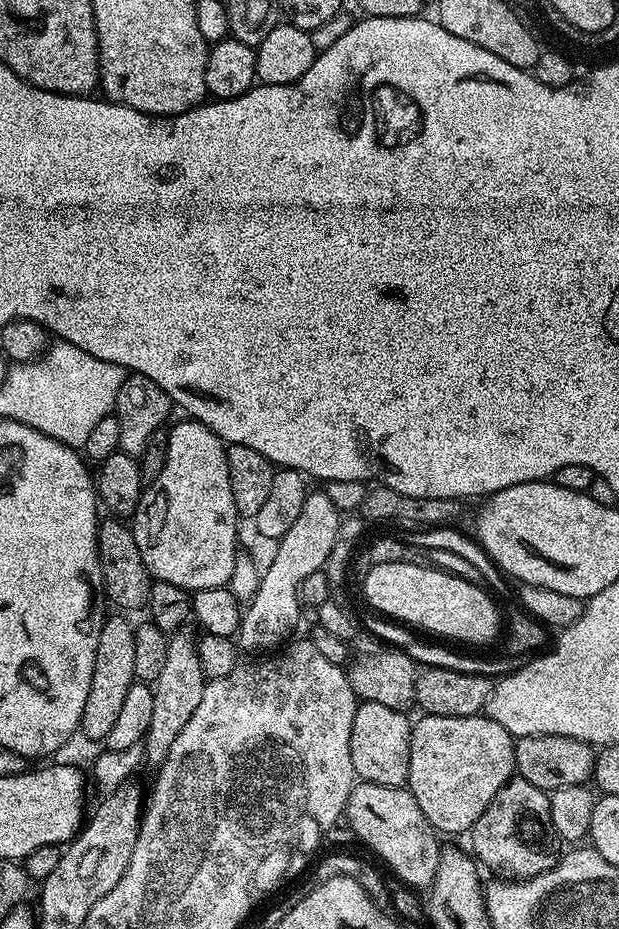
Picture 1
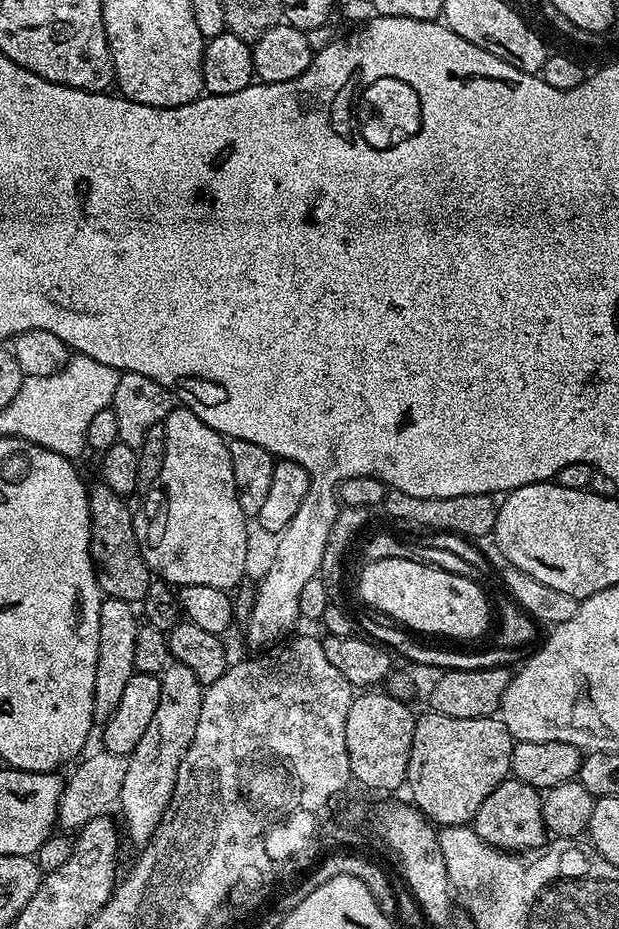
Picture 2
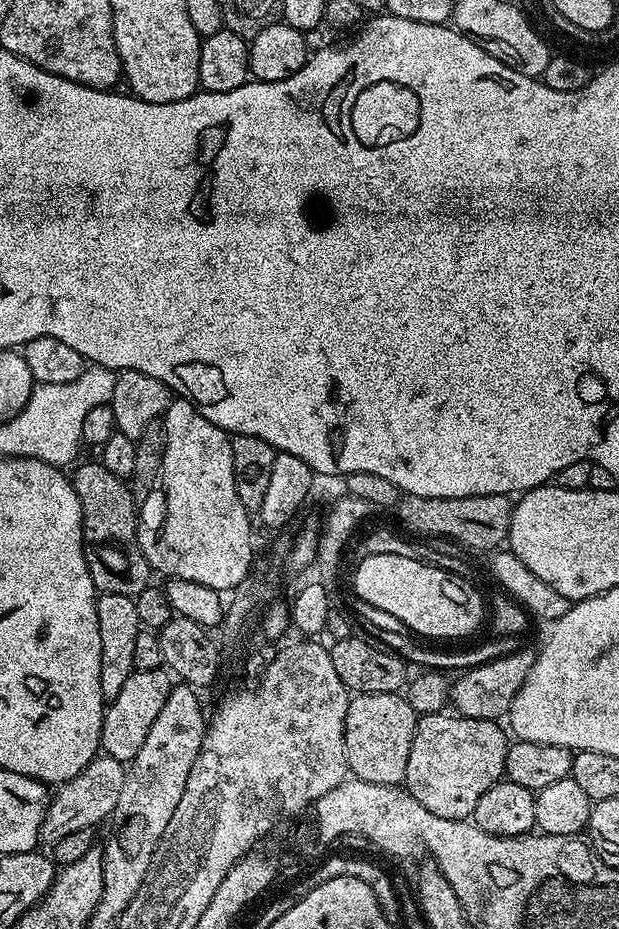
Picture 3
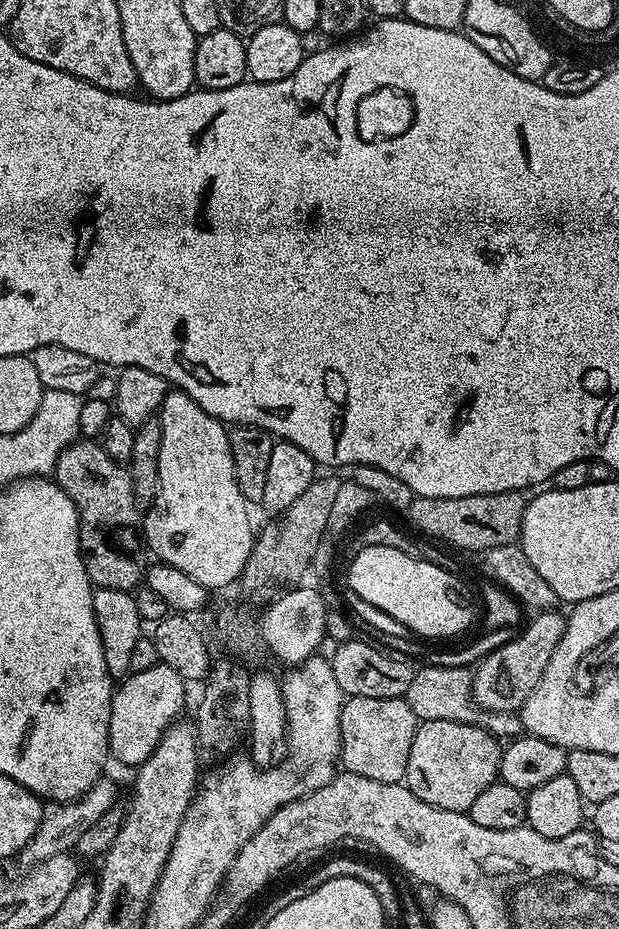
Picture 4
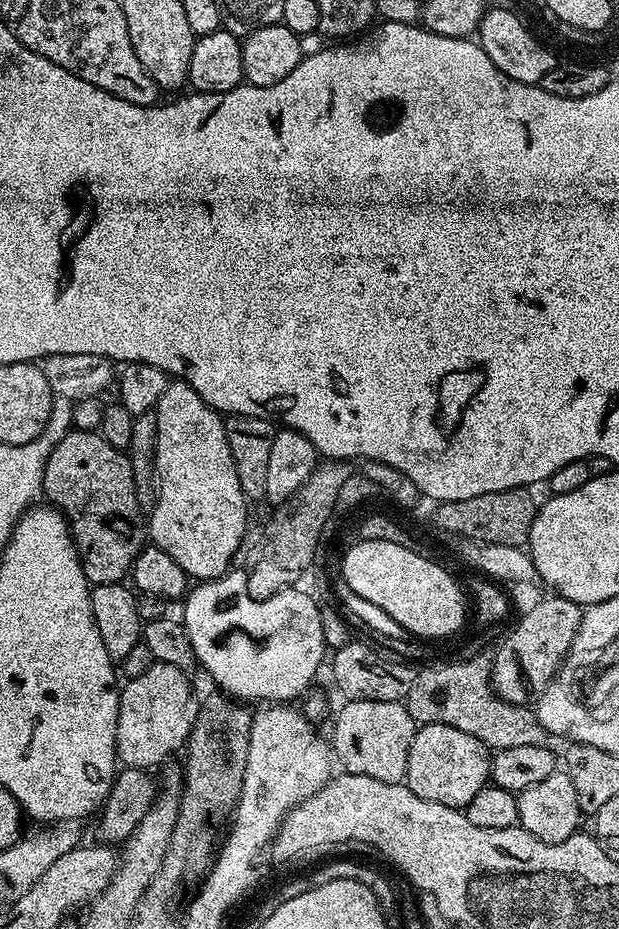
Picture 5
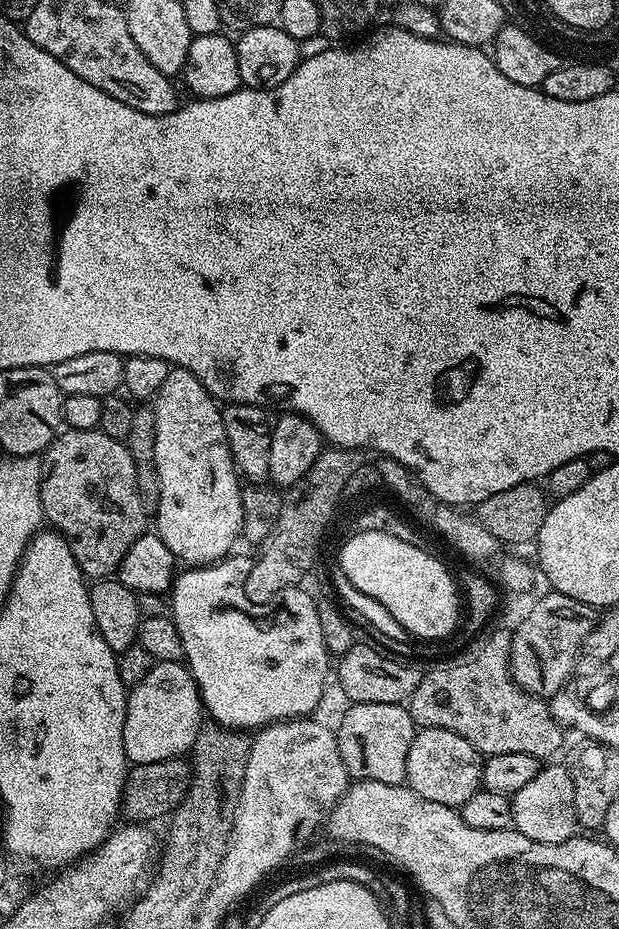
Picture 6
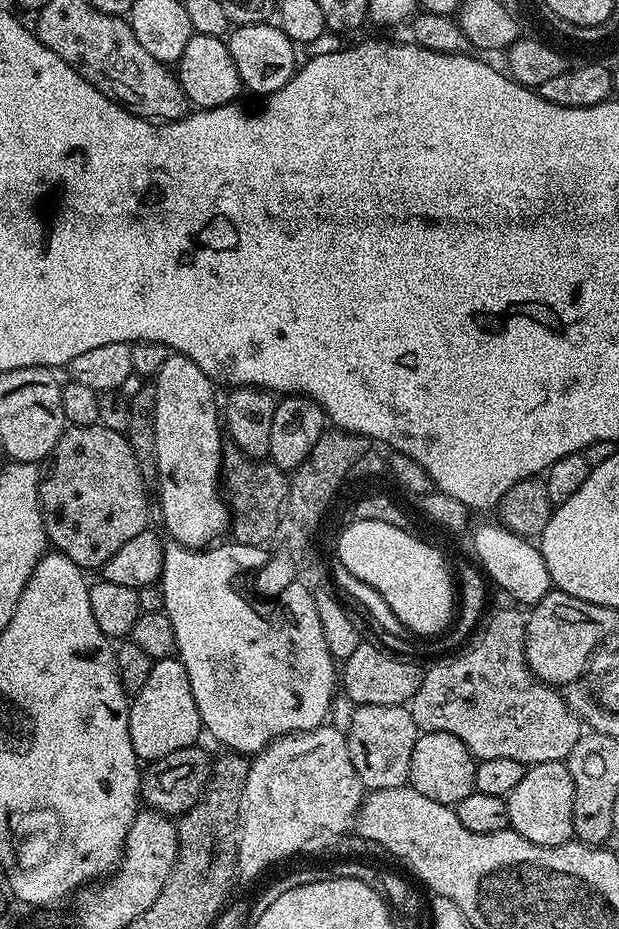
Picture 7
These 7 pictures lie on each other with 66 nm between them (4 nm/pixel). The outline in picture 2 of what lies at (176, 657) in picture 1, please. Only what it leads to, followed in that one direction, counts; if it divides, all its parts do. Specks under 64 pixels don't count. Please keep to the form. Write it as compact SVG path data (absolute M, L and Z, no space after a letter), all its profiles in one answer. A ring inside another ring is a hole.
M169 663L159 677L158 710L154 710L154 718L150 726L146 726L146 734L142 734L138 746L134 746L132 755L128 757L126 778L122 782L118 801L118 812L124 815L123 831L127 839L129 836L136 846L147 844L162 814L167 810L174 794L174 782L178 778L178 766L194 738L198 714L202 714L205 685L200 684L198 678L194 678L190 666Z

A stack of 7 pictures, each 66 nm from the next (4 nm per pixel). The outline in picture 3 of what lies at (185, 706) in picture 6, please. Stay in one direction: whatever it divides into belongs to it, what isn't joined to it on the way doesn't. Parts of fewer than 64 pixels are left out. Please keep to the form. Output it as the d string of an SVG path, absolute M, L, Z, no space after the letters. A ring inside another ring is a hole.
M163 667L132 672L130 678L126 678L118 698L107 701L104 709L104 725L100 735L103 755L121 762L131 762L138 750L142 750L142 742L146 742L146 734L150 734L150 726L154 726L154 718L158 718L162 706L166 706L166 698L173 686L173 677Z

